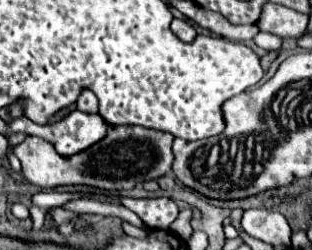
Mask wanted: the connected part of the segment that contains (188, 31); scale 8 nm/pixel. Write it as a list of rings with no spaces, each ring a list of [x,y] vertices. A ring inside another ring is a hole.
[[[174,19],[172,21],[172,31],[182,39],[182,41],[192,41],[196,37],[196,29],[184,21],[184,19]]]

